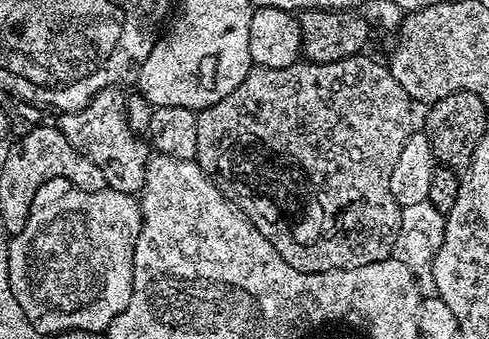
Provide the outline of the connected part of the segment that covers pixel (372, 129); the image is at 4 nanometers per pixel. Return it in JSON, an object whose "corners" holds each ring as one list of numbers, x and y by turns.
{"corners":[[366,54,350,56,328,64,296,62,284,68,252,67,247,77,221,102,202,109,196,115,196,152,194,161,207,179,215,185,219,195,251,227,260,232,273,246,273,250,287,265,298,272,348,272,357,266,369,266,373,262,392,259,391,251,397,240,398,227,401,225,403,209,393,198,389,190,389,174,393,174,393,165,401,158,405,142,411,136,411,97,401,90,397,78,393,78,386,63,378,64]]}

